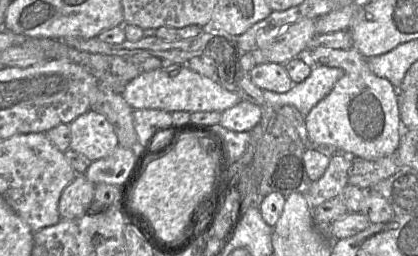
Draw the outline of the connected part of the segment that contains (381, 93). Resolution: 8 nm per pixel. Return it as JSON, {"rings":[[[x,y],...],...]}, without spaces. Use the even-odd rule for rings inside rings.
{"rings":[[[325,47],[306,50],[299,57],[306,58],[312,66],[323,65],[344,71],[331,92],[305,116],[307,138],[311,143],[332,145],[349,157],[369,161],[396,152],[402,135],[399,91],[387,79],[371,71],[367,58],[354,48],[343,50]]]}

